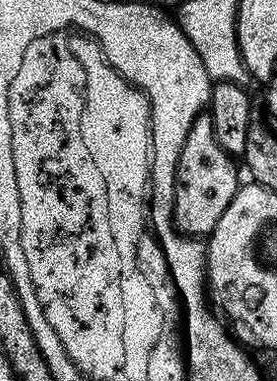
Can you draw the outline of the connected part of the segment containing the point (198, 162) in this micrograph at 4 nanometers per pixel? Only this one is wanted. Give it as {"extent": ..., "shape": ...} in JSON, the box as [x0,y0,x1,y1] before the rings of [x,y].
{"extent":[173,115,237,239],"shape":[[[207,115],[197,117],[191,131],[187,131],[173,184],[174,226],[182,234],[205,239],[215,231],[215,223],[223,219],[223,211],[227,211],[231,199],[235,199],[237,194],[237,165],[233,156],[219,145],[211,118]]]}

